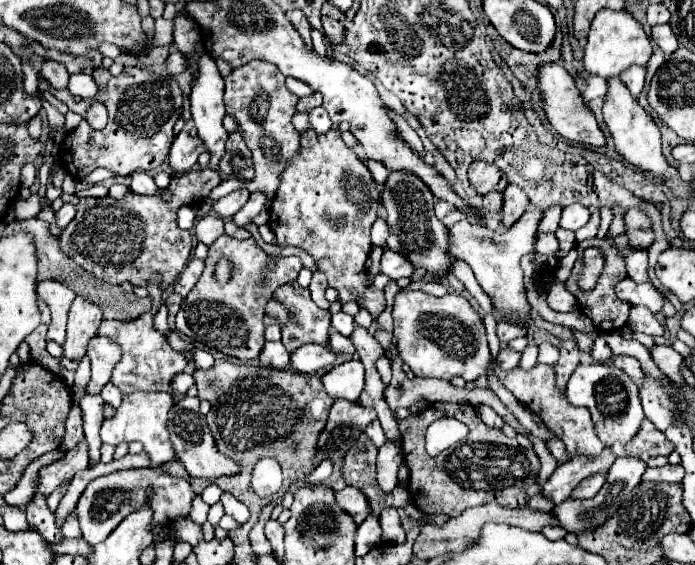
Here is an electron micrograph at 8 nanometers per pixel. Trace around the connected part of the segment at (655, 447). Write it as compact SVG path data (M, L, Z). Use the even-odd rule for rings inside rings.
M644 418L640 430L628 444L616 442L611 449L616 452L616 456L628 454L628 456L638 456L640 460L646 462L648 458L658 456L658 454L670 456L674 452L674 444L648 418Z

